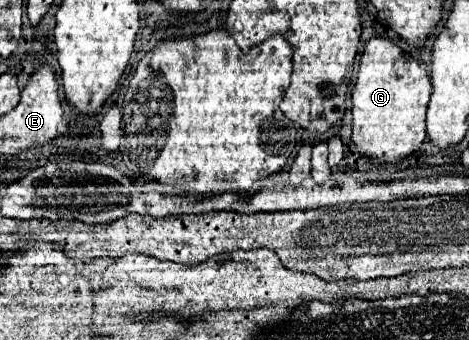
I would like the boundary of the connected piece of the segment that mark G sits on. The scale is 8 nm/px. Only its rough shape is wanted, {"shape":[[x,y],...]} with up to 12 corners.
{"shape":[[389,37],[351,93],[359,153],[395,163],[427,137],[425,63]]}

